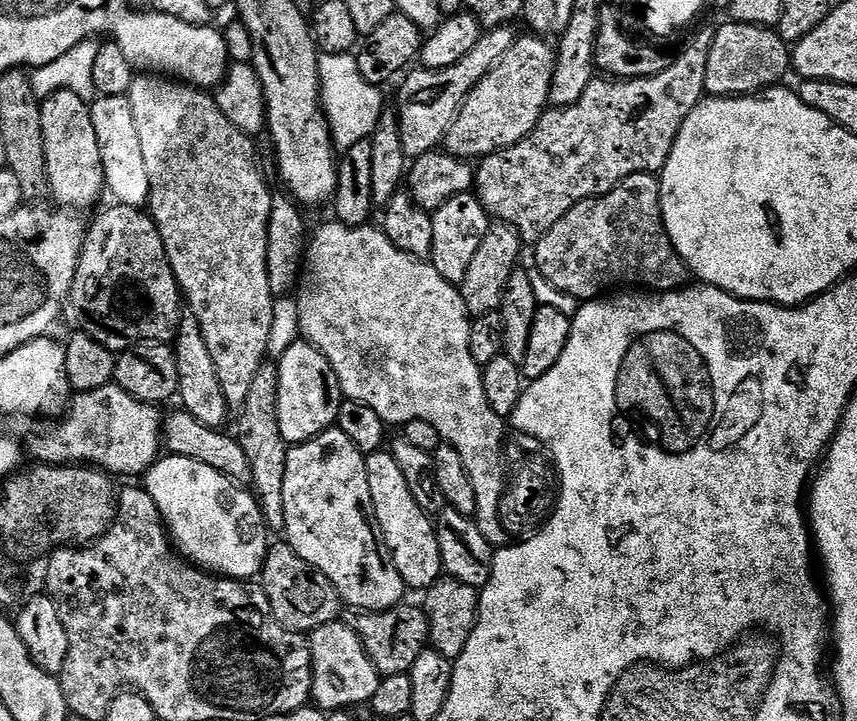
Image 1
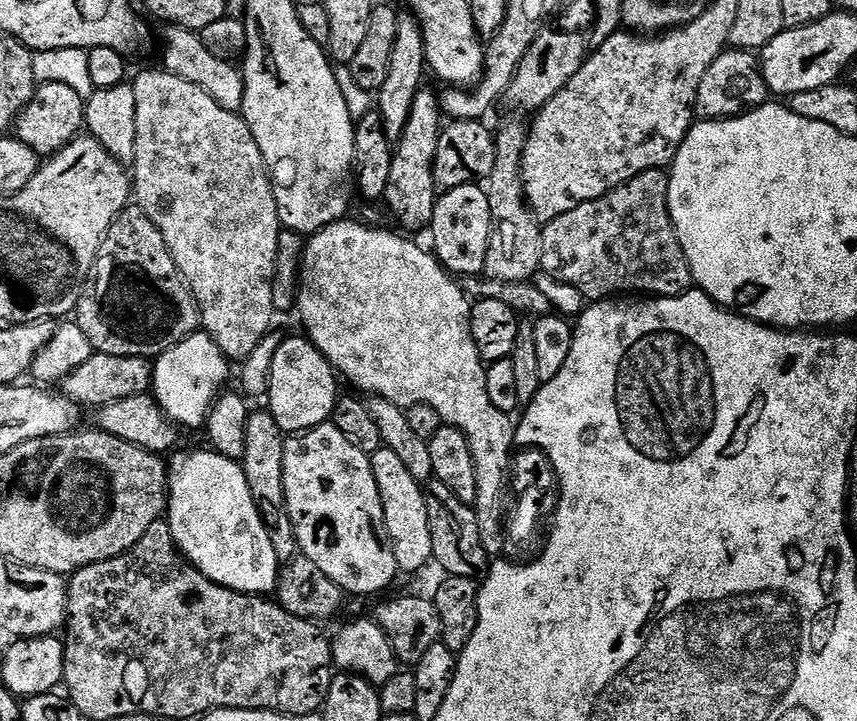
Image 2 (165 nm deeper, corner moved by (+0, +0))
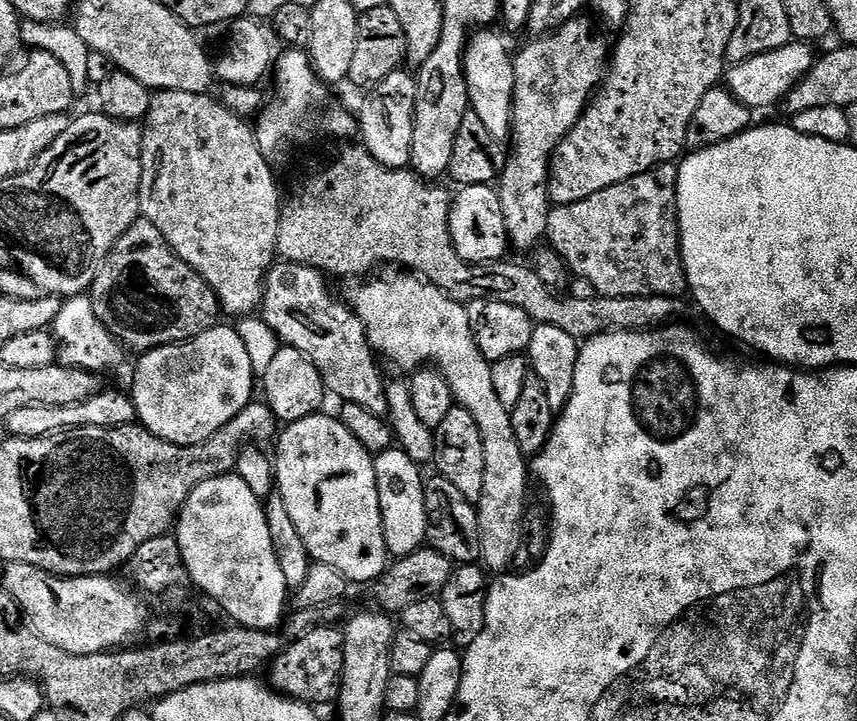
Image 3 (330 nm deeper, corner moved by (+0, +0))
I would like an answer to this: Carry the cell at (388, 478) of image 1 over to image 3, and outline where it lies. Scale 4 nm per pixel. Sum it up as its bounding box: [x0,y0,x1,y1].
[375,446,428,558]

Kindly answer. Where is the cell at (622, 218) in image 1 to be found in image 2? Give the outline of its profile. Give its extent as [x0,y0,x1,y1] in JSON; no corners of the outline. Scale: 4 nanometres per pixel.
[540,168,694,302]

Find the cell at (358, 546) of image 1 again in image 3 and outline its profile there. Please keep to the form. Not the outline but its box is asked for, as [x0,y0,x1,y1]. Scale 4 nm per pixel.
[274,415,390,585]

